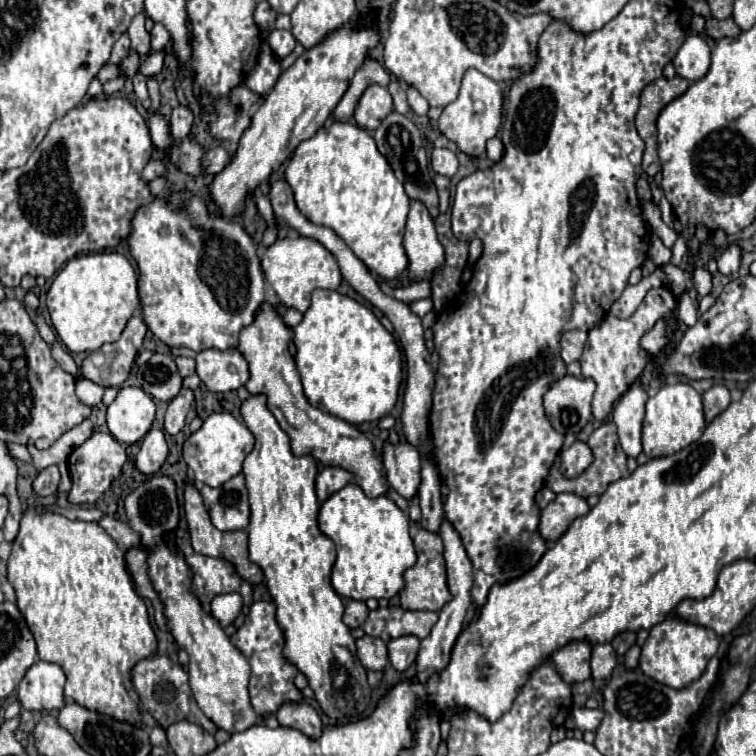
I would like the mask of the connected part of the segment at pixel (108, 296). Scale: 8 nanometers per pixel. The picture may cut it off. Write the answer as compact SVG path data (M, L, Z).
M89 252L71 258L47 292L51 322L69 352L93 352L103 344L117 342L137 306L137 274L119 252Z

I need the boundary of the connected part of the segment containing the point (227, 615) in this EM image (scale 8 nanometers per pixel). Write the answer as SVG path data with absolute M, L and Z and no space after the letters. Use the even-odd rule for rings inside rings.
M231 592L231 594L219 594L211 600L211 616L225 628L229 626L237 614L241 612L243 608L243 600L237 592Z

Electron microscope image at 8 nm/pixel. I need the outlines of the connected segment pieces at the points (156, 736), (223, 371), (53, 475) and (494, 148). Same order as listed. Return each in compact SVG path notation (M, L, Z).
M160 726L152 728L150 733L150 742L153 744L153 746L161 746L165 749L168 748L165 730Z
M237 348L203 350L197 354L197 376L211 392L231 392L247 384L247 360Z
M49 466L49 468L45 468L43 472L39 472L39 476L35 478L33 490L35 490L35 494L39 494L39 496L55 494L55 490L57 490L57 486L59 486L59 480L61 480L61 474L59 474L57 466Z
M491 138L487 142L487 158L491 162L497 162L501 156L503 156L503 144L501 144L501 140L499 138Z

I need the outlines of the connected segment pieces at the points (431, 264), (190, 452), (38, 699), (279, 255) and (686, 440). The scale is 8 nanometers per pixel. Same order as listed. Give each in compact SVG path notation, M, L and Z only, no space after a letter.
M411 198L403 246L409 258L411 280L429 280L443 262L443 246L437 240L433 218L429 216L427 206L415 198Z
M221 412L221 414L211 414L203 422L203 426L187 438L187 442L183 444L183 458L187 466L193 470L195 480L211 488L217 488L241 472L243 460L253 450L253 444L255 444L255 438L247 430L247 426L241 424L233 414Z
M37 660L23 676L17 696L25 710L61 710L65 706L63 686L63 670L57 664Z
M293 236L277 240L273 246L269 246L261 258L261 268L265 274L265 280L273 286L279 302L285 308L295 308L299 312L305 312L311 304L311 292L317 288L337 290L341 282L341 272L337 268L337 260L331 252L327 252L317 240Z
M685 382L663 386L653 398L647 400L647 414L643 420L643 452L647 458L667 456L683 450L701 438L705 430L701 394Z

